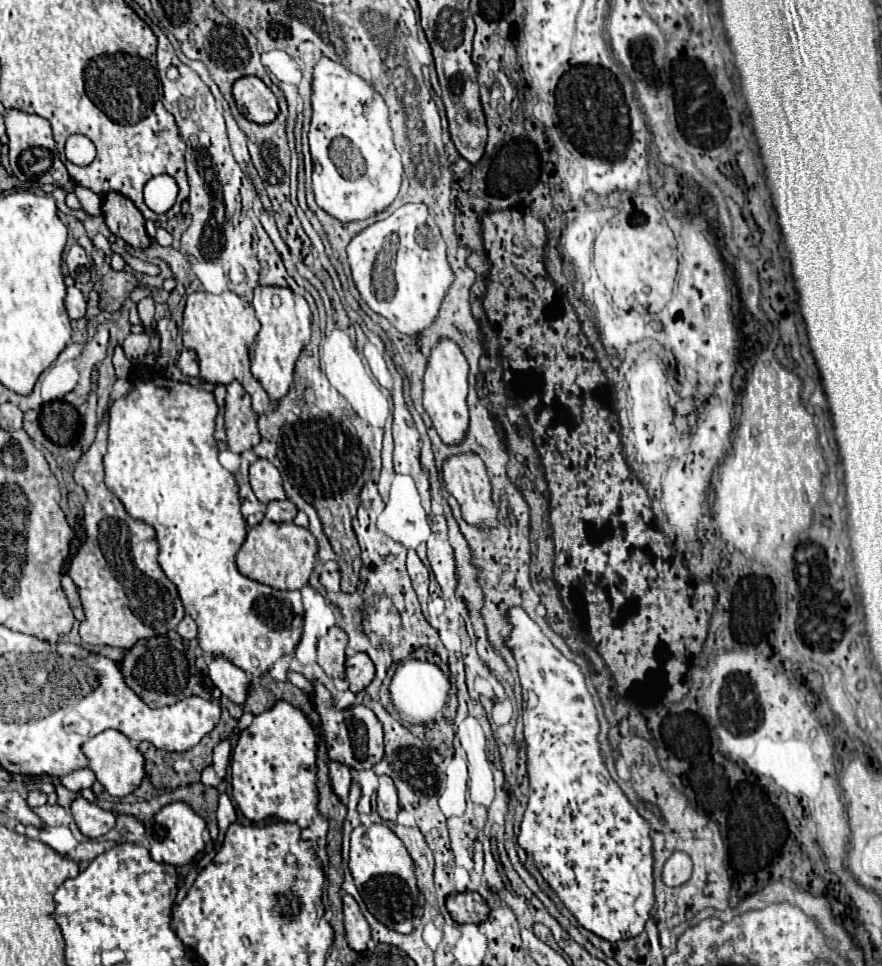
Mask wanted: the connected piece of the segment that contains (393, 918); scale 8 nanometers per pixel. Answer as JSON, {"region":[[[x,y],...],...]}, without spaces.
{"region":[[[374,824],[370,828],[354,828],[350,846],[350,872],[366,908],[378,922],[400,934],[410,934],[414,930],[418,910],[424,906],[424,896],[418,890],[414,862],[404,842],[388,826]]]}

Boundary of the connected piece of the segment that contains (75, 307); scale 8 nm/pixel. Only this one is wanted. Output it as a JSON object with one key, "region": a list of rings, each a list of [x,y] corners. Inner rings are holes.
{"region":[[[74,286],[68,288],[68,296],[66,296],[66,310],[70,320],[80,320],[86,314],[86,300],[82,296],[82,292]]]}

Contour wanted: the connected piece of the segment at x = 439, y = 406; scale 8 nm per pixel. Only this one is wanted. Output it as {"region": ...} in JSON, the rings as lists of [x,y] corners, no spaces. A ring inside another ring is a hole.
{"region":[[[444,338],[442,342],[438,342],[438,346],[432,350],[428,358],[428,368],[424,374],[424,410],[432,418],[432,424],[442,442],[448,446],[458,446],[466,440],[470,424],[466,396],[468,396],[468,362],[460,352],[460,348]]]}

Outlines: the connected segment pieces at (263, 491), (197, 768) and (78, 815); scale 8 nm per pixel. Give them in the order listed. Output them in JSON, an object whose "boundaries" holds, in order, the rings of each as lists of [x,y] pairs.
{"boundaries":[[[[258,458],[250,466],[250,486],[256,494],[256,498],[266,506],[274,500],[286,500],[286,492],[282,488],[280,472],[274,464],[270,464],[264,458]]],[[[222,706],[222,716],[220,716],[220,722],[218,726],[214,726],[214,730],[210,734],[206,734],[200,744],[196,744],[194,748],[186,750],[186,752],[166,752],[166,750],[158,750],[156,746],[152,746],[150,742],[142,742],[138,746],[138,750],[142,752],[142,756],[146,758],[146,774],[150,776],[150,782],[156,786],[156,788],[180,788],[180,786],[186,786],[186,784],[192,784],[192,782],[200,782],[200,772],[212,764],[212,748],[216,742],[220,742],[222,738],[230,736],[234,732],[234,728],[238,726],[238,720],[234,720],[228,710]]],[[[78,796],[70,808],[80,832],[92,840],[108,834],[116,826],[116,816],[112,812],[106,812],[96,804],[90,804],[82,796]]]]}

